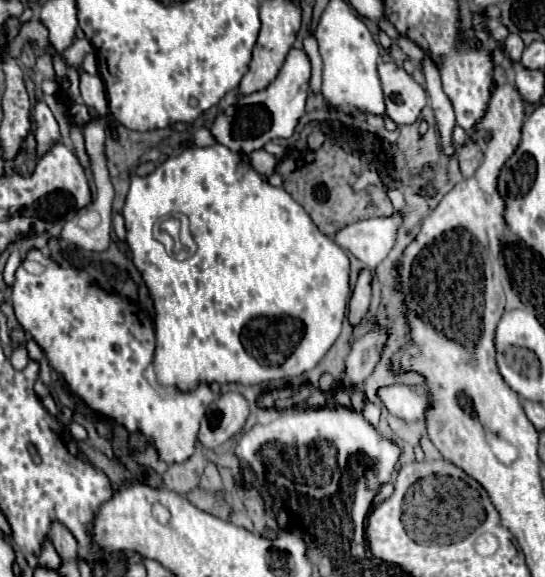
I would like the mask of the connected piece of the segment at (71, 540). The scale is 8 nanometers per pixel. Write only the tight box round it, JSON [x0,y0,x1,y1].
[49,523,79,561]

